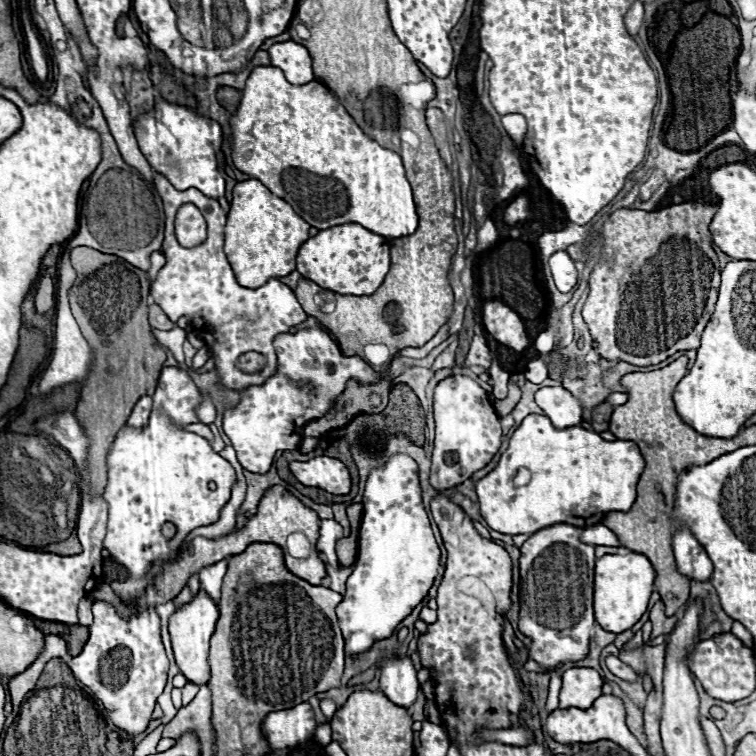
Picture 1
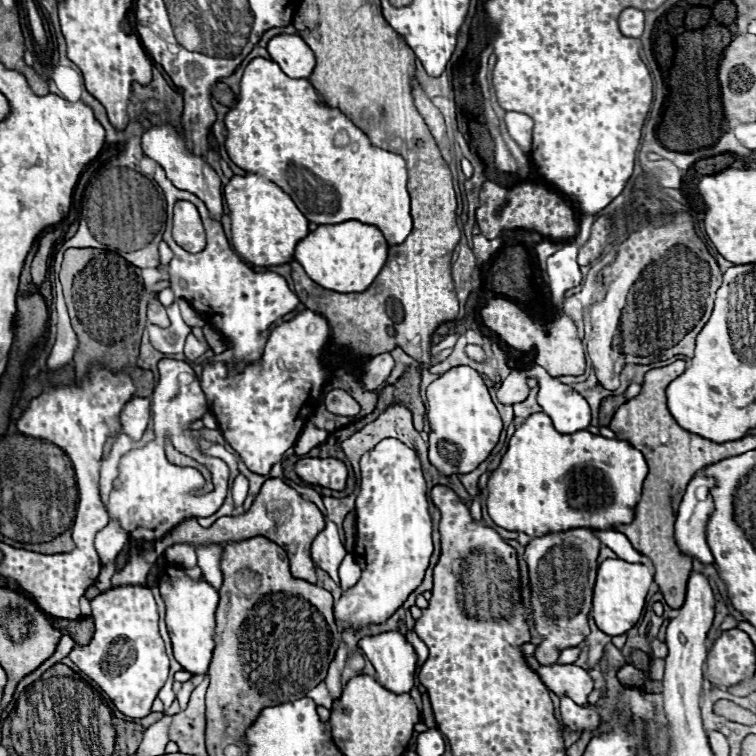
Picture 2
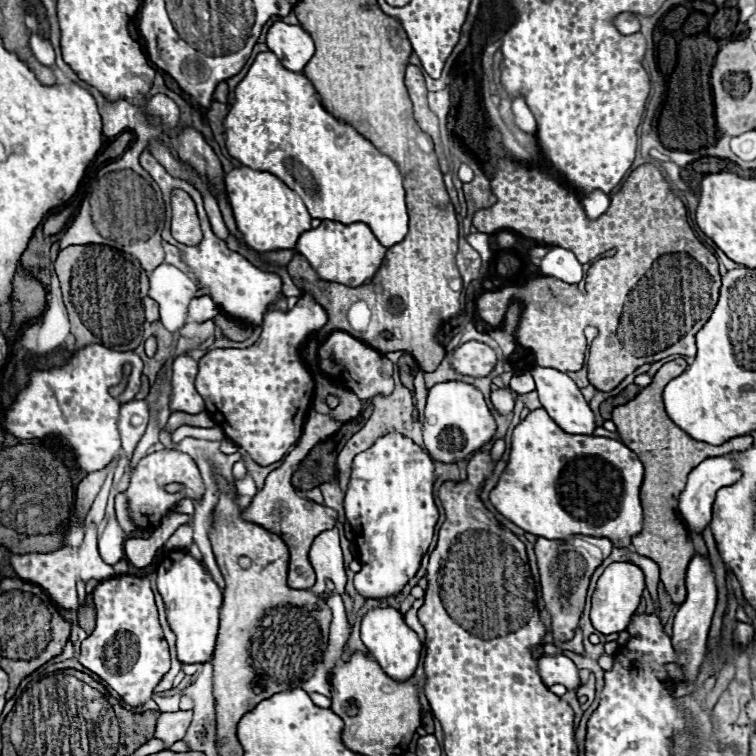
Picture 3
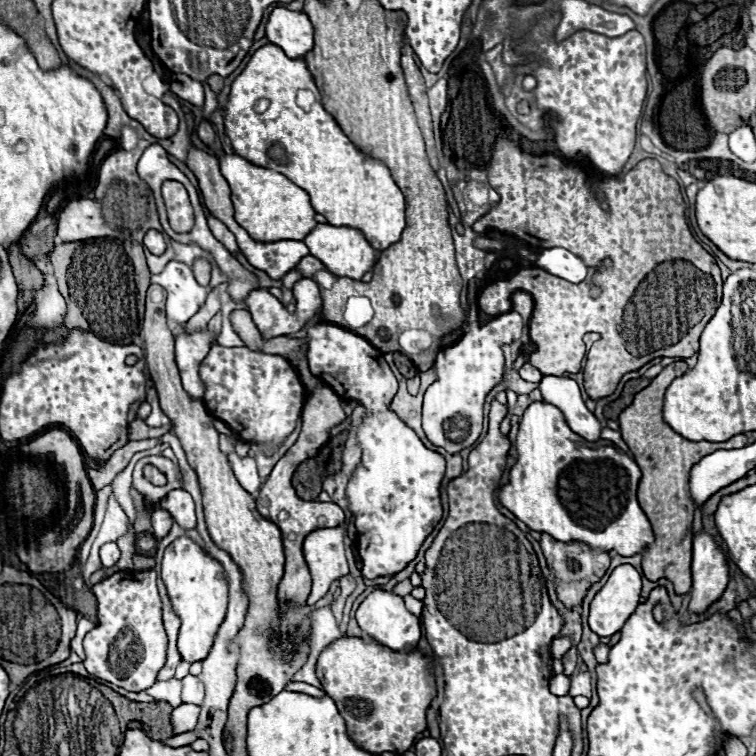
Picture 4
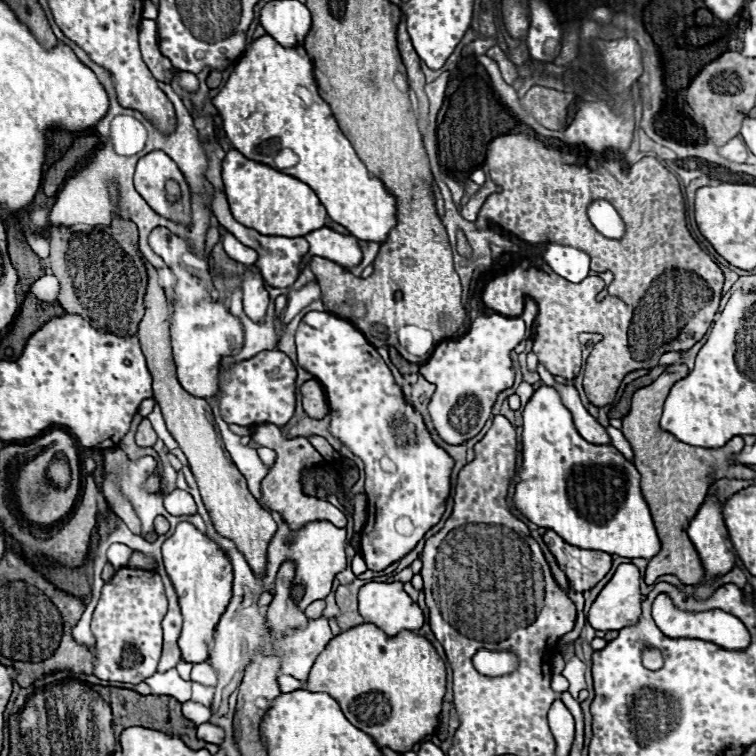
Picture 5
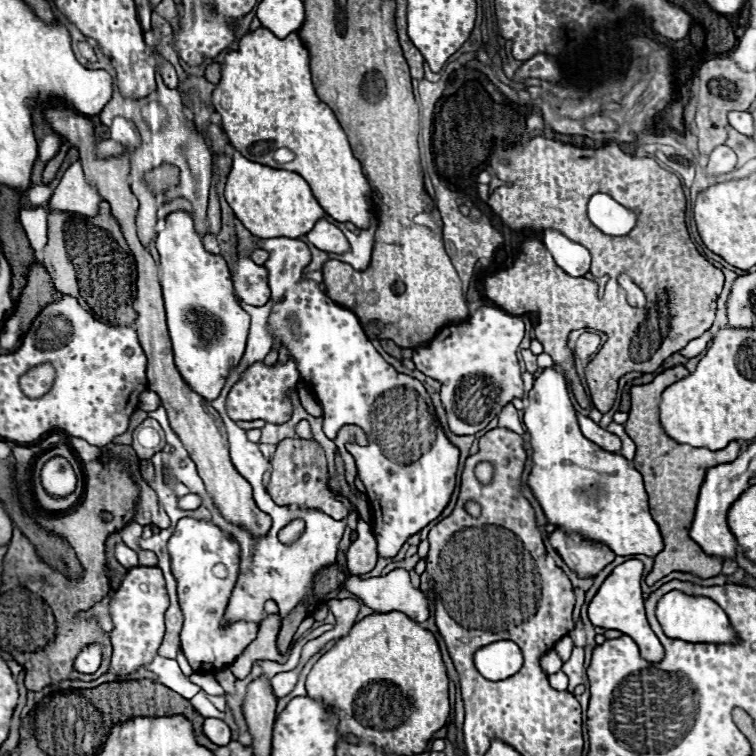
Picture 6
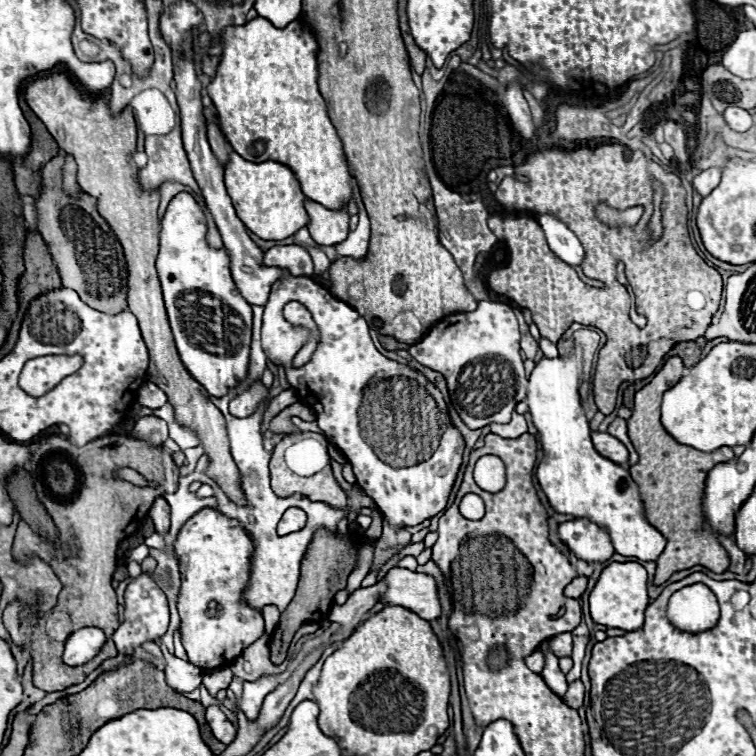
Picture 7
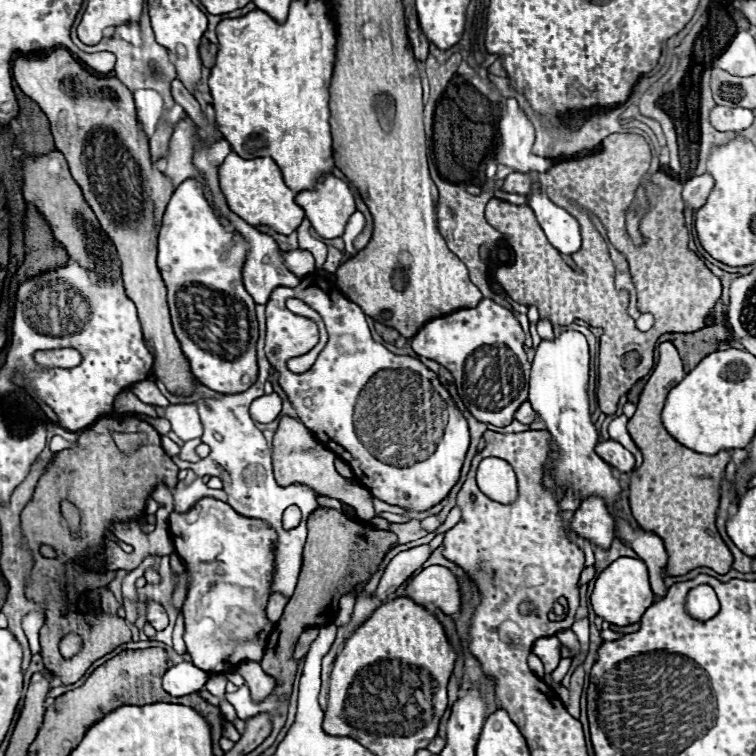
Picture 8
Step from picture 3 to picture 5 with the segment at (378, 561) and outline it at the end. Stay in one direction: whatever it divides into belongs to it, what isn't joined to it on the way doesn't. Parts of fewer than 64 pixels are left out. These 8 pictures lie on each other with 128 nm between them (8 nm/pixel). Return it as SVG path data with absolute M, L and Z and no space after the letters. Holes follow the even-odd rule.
M308 312L308 314L302 318L300 326L298 326L298 364L300 364L306 372L310 372L310 374L322 384L322 388L324 388L324 394L326 394L328 406L330 406L330 426L328 426L330 434L332 434L334 438L338 438L346 448L350 448L350 450L364 462L364 470L366 470L364 492L366 492L366 496L368 496L368 520L366 520L366 526L364 526L364 530L362 530L362 556L364 556L364 560L366 560L366 564L368 564L370 570L384 570L384 568L388 568L390 564L394 564L394 562L398 562L400 558L404 558L404 556L416 546L416 542L422 540L424 534L426 534L434 524L440 522L440 518L442 518L442 514L444 514L444 510L446 510L446 498L448 498L448 494L450 494L450 474L452 474L452 468L454 468L454 458L452 458L444 448L440 448L440 446L432 440L430 434L426 434L428 428L422 426L424 420L420 418L418 412L414 412L414 410L410 410L410 406L406 406L402 388L397 385L394 376L392 376L392 372L390 372L390 368L386 366L386 362L382 360L382 356L376 352L376 348L364 338L364 334L362 334L350 320L340 318L340 316L334 316L334 314L330 314L330 312ZM386 414L418 414L418 418L414 418L414 442L410 442L410 446L398 446L398 442L394 442L394 434L390 434L390 418L386 418Z

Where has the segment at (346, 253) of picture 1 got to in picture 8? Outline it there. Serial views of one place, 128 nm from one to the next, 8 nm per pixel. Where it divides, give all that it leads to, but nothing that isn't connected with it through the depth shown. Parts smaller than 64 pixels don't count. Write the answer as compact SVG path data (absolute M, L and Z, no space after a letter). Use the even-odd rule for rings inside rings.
M332 174L318 178L312 190L300 190L294 200L304 208L306 218L322 238L342 236L348 218L356 212L348 184Z

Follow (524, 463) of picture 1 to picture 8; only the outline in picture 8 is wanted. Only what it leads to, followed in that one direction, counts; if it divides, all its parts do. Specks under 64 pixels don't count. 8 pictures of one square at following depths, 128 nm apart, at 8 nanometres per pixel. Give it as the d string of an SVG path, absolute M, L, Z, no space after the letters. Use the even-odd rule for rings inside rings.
M564 330L554 340L542 340L532 360L528 400L558 446L558 456L550 464L550 474L554 476L556 486L564 492L576 490L580 500L592 494L600 496L608 504L610 512L616 514L612 504L620 496L622 488L616 472L612 472L612 468L594 452L598 430L590 420L588 410L588 362L588 342L584 334L576 330ZM618 520L618 528L620 528L622 540L638 554L638 558L642 558L646 562L654 594L664 596L666 590L668 590L666 584L664 584L664 572L666 572L666 564L668 564L668 554L664 550L662 538L658 538L652 532L632 530L630 524L624 522L624 520Z

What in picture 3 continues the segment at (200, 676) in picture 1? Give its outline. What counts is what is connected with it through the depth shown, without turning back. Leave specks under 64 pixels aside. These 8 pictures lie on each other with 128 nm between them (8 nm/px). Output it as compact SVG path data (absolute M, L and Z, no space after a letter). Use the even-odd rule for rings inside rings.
M172 550L158 566L158 590L166 604L168 622L176 634L178 660L182 664L204 664L214 654L218 636L218 620L222 608L222 590L188 550Z

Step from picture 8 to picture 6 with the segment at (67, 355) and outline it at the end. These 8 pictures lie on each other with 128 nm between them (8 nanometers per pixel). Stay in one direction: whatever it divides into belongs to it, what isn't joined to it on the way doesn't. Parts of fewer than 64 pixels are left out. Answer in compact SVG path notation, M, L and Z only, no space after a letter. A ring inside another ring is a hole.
M38 364L38 366L34 366L34 368L30 368L22 378L20 378L20 388L22 388L22 392L28 396L32 396L32 398L40 398L38 394L46 394L48 390L50 390L50 386L52 386L52 382L54 382L54 378L56 378L56 370L54 370L54 366L52 364Z

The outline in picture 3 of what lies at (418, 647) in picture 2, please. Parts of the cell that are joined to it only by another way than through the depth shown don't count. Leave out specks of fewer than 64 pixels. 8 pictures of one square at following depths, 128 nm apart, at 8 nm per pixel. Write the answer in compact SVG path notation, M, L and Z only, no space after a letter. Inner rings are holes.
M411 608L406 613L405 617L406 617L406 624L408 624L408 626L410 626L410 628L412 628L412 630L414 630L418 634L421 641L424 641L425 630L418 619L417 610Z

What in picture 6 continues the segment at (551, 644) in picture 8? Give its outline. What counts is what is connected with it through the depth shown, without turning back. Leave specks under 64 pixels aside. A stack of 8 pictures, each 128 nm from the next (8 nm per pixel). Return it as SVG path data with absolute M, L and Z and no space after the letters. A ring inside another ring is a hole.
M558 670L556 674L550 674L548 676L548 680L550 680L550 686L554 688L554 690L566 690L568 688L568 676L562 672L562 670Z

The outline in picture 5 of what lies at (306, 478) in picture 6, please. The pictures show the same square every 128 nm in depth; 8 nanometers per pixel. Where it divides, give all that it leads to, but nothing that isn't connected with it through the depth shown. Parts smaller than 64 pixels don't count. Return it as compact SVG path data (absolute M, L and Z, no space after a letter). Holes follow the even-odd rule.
M263 424L256 430L256 434L252 438L260 446L272 448L278 454L274 466L268 472L268 476L262 480L262 494L266 498L266 504L270 506L270 510L280 512L282 518L288 522L288 526L292 530L300 530L306 522L314 522L314 520L328 520L328 522L334 522L334 526L338 526L338 528L346 526L346 514L342 510L338 510L336 506L332 506L326 500L306 496L302 492L302 482L300 482L302 472L310 464L320 464L322 462L322 456L312 448L312 444L306 438L285 438L281 429L273 424Z

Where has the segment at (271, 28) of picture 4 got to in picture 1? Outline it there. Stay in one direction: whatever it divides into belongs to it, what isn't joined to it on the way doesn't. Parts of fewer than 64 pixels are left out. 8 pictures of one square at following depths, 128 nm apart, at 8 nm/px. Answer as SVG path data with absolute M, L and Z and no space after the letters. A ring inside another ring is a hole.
M286 40L272 44L268 52L272 64L280 68L292 84L308 84L314 80L312 58L302 44L294 40Z

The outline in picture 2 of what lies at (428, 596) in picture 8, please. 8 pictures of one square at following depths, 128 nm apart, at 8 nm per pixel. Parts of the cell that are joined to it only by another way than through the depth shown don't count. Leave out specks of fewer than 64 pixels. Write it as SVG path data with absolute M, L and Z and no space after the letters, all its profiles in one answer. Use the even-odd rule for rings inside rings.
M398 630L368 634L358 646L376 668L376 678L394 694L406 694L416 678L416 652Z

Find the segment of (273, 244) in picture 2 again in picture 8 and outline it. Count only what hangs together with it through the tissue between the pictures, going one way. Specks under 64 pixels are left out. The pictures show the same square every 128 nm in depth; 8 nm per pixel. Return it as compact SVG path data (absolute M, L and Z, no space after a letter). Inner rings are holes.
M230 152L218 168L218 178L230 210L252 226L270 226L280 234L292 234L304 220L304 210L294 202L294 192L284 184L282 172L272 158L244 160Z

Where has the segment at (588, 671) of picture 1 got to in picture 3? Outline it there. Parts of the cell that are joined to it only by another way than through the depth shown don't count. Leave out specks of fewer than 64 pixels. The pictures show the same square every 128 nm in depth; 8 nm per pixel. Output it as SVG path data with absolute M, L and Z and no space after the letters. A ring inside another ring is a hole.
M560 654L560 656L542 656L538 660L538 666L540 666L540 676L546 682L546 686L564 684L568 690L572 690L572 688L576 690L580 686L578 668L564 654Z

